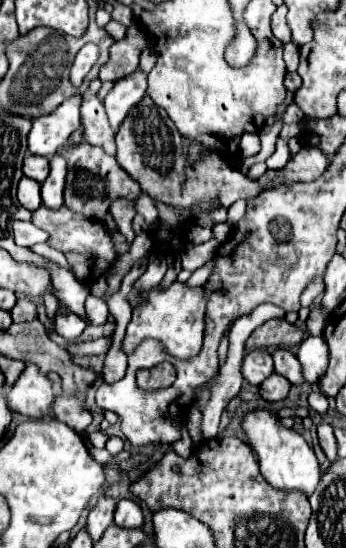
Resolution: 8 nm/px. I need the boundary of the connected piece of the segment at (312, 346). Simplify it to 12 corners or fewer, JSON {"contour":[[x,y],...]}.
{"contour":[[324,336],[304,338],[298,360],[306,382],[318,382],[328,366]]}

